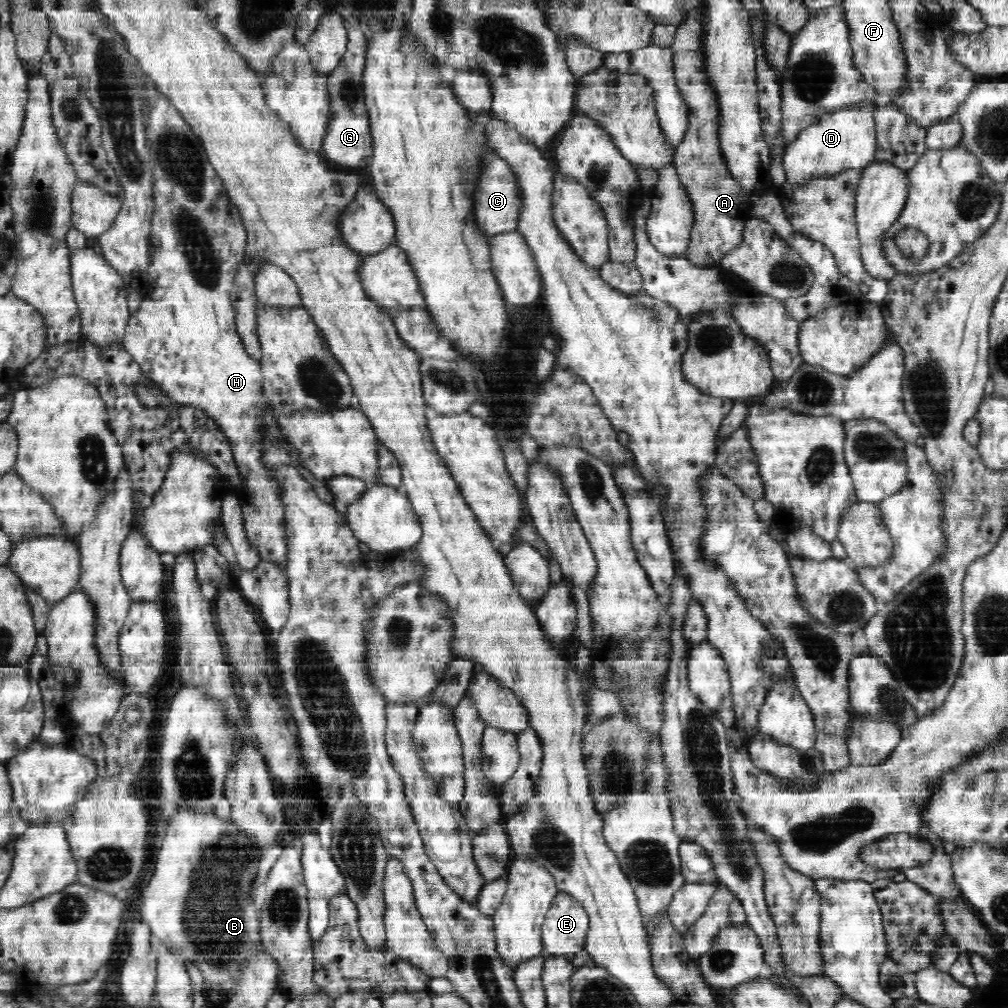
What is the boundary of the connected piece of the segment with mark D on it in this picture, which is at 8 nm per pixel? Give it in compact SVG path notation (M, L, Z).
M862 100L834 113L820 117L816 124L802 129L796 140L783 152L783 166L787 182L810 182L814 178L830 178L844 170L866 168L875 160L877 134L874 112L877 104Z

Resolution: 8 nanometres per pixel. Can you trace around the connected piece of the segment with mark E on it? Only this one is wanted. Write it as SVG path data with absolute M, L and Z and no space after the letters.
M558 892L542 926L544 954L550 957L576 954L585 948L589 924L588 913L580 902Z

